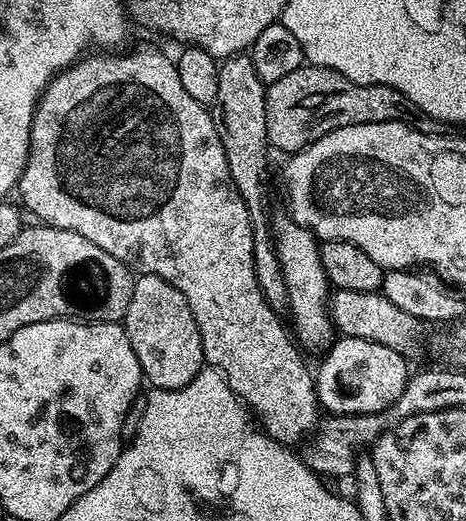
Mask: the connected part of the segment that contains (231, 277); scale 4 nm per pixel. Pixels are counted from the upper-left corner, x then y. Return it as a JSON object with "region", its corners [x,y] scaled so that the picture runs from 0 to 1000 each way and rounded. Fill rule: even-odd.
{"region":[[[303,94],[296,102],[273,104],[270,109],[234,107],[242,106],[191,106],[148,125],[146,131],[133,132],[116,146],[105,169],[88,180],[84,200],[71,219],[71,250],[62,261],[62,311],[45,330],[41,349],[47,386],[43,392],[56,403],[62,399],[79,415],[82,426],[120,440],[161,443],[170,451],[178,451],[178,459],[195,459],[195,466],[204,466],[204,474],[230,482],[230,489],[247,489],[247,497],[275,509],[279,518],[292,520],[296,526],[322,524],[345,530],[358,543],[382,553],[399,568],[410,605],[416,607],[418,620],[425,624],[438,691],[483,726],[483,733],[541,787],[547,800],[547,791],[552,791],[549,806],[556,810],[558,821],[588,846],[601,846],[614,858],[627,856],[627,846],[648,845],[646,848],[652,848],[674,829],[685,808],[676,724],[667,708],[655,702],[655,693],[646,687],[648,672],[633,660],[614,618],[609,624],[594,610],[601,608],[597,595],[579,589],[556,551],[556,536],[547,528],[543,445],[539,443],[534,401],[496,340],[496,328],[487,317],[487,298],[479,290],[470,240],[459,219],[442,203],[418,198],[418,190],[410,190],[410,182],[401,182],[393,157],[384,154],[378,123],[365,111],[361,117],[350,104],[335,102],[328,94]]]}

